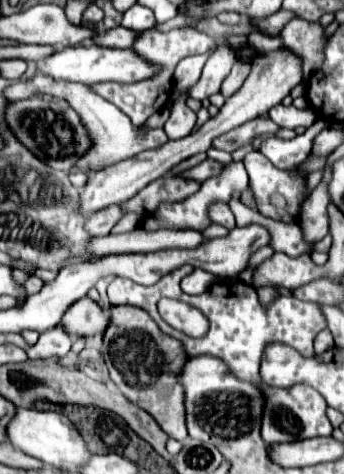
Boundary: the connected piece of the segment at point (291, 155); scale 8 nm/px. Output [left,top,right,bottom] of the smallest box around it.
[261,118,327,170]

